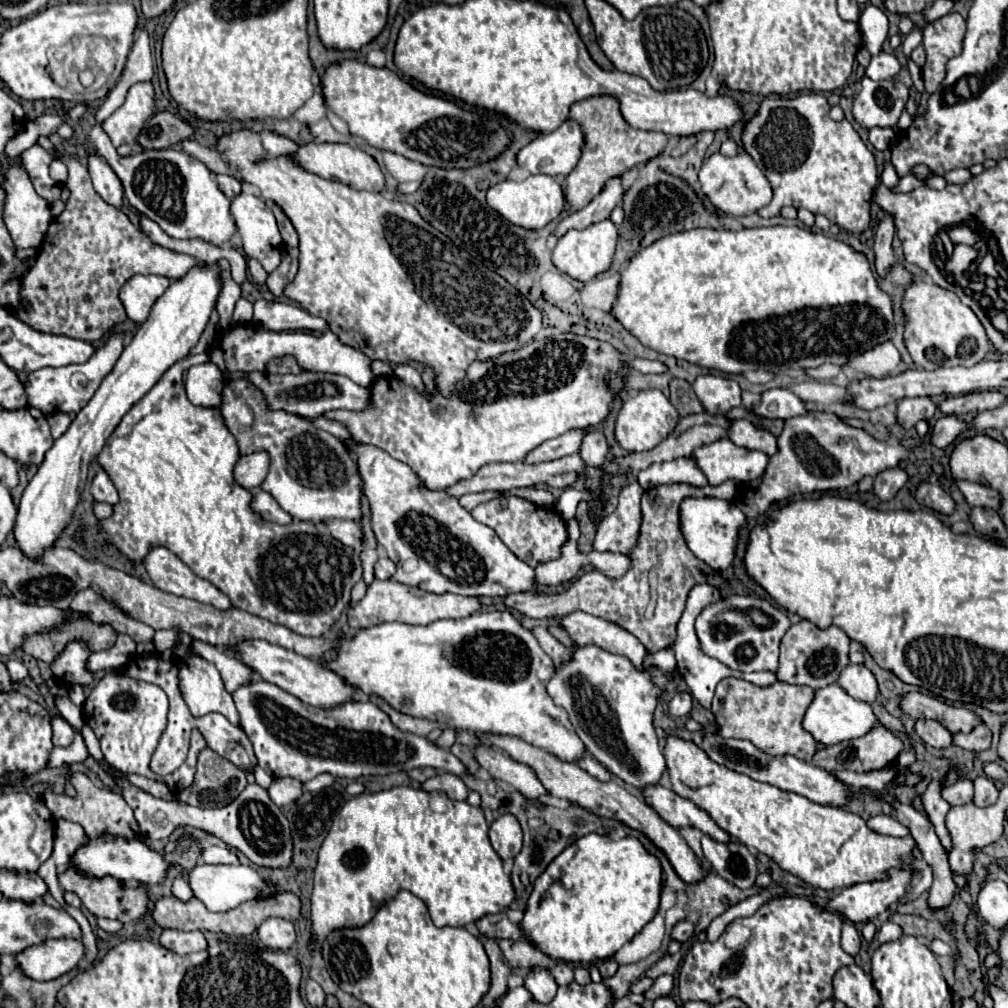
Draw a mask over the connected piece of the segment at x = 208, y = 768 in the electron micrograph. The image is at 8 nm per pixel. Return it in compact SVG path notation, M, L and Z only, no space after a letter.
M210 748L198 756L200 768L194 784L180 792L180 800L198 808L228 806L246 788L246 774Z

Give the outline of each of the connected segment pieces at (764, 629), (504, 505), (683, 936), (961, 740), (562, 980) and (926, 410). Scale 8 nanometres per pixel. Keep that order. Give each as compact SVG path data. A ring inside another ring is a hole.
M736 594L708 604L696 618L696 634L702 644L702 650L708 656L730 666L732 670L740 672L756 672L756 670L776 672L778 646L788 628L790 620L784 610L776 608L768 600Z
M500 496L500 498L488 500L480 506L476 506L472 510L472 516L478 522L490 526L498 534L498 538L510 548L510 552L532 568L536 568L536 564L540 564L544 560L556 560L556 556L560 556L564 542L568 540L566 522L558 510L536 506L518 496L510 496L510 498Z
M680 920L672 930L672 938L680 940L680 942L690 940L692 936L694 936L694 922L690 922L690 920Z
M978 724L972 732L964 734L964 732L956 732L954 734L954 744L962 750L970 750L970 752L980 752L986 750L992 742L992 732L988 730L986 724Z
M558 962L558 966L552 968L550 972L556 976L558 984L566 984L568 980L572 980L572 966L566 962Z
M922 396L922 398L904 398L904 400L898 402L898 422L904 428L912 428L920 420L932 422L936 410L938 410L938 406L928 396Z

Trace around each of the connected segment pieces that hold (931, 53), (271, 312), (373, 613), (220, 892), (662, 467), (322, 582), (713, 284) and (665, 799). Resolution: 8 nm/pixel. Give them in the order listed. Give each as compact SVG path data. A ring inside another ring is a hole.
M952 12L924 28L922 46L926 50L926 64L922 66L922 80L928 94L940 90L946 76L946 62L960 54L966 32L966 20Z
M258 300L254 304L254 322L258 322L266 330L282 332L282 330L310 330L310 332L326 332L328 322L312 316L300 306L288 302L268 302Z
M374 580L368 586L366 596L348 608L348 624L352 630L358 628L368 628L376 626L382 622L402 622L402 624L430 624L440 618L466 618L474 612L480 610L480 602L476 598L466 598L466 596L456 596L456 594L430 594L420 588L412 588L406 584L400 584L396 580Z
M196 864L186 874L188 884L192 888L192 894L204 902L204 906L210 912L228 912L236 906L240 906L246 900L254 900L258 892L264 888L264 880L254 872L250 866L234 864L234 866L210 866L210 864Z
M676 458L672 462L660 462L652 464L648 470L642 470L638 474L638 482L644 490L650 486L660 484L692 484L692 486L706 486L706 476L698 470L696 462L692 458Z
M206 352L178 360L160 378L152 392L128 410L124 420L120 420L108 438L108 444L100 450L98 464L114 482L120 502L114 506L114 514L108 520L102 520L98 540L114 544L132 560L142 560L146 550L156 546L156 538L166 538L166 548L180 556L180 560L186 562L200 578L210 580L218 590L222 590L236 608L286 626L302 636L322 636L334 626L350 602L350 590L362 578L360 560L352 548L332 538L324 526L304 520L280 526L262 520L250 510L252 494L238 486L232 476L234 464L240 458L236 438L224 426L218 408L200 408L190 404L186 398L182 380L184 372L190 366L208 360L210 356Z
M770 226L770 228L744 228L744 230L714 230L714 228L694 228L686 232L678 232L672 236L664 236L656 240L652 246L640 250L628 266L622 270L620 278L620 290L618 290L618 302L612 308L612 314L624 324L626 330L630 330L644 346L674 356L704 368L722 370L728 374L744 374L748 370L758 370L760 366L782 374L788 370L798 368L816 368L826 362L836 366L850 364L856 356L872 350L876 344L888 342L894 334L894 312L892 312L892 296L884 292L872 272L872 266L868 258L860 252L856 252L846 242L840 242L836 238L824 236L824 234L812 234L806 228L798 226Z
M648 784L648 788L640 788L640 794L670 826L696 826L718 842L730 840L730 836L704 810L694 806L690 800L680 798L674 790L660 784Z

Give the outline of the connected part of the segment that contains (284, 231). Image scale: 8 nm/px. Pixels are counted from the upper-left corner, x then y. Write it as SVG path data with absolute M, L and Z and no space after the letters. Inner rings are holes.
M270 204L270 208L272 208L274 216L276 216L276 222L278 222L278 228L280 228L280 234L282 234L284 244L286 244L288 248L298 246L298 236L296 236L296 230L294 230L292 222L288 220L288 216L286 216L286 214L276 206L276 204Z

